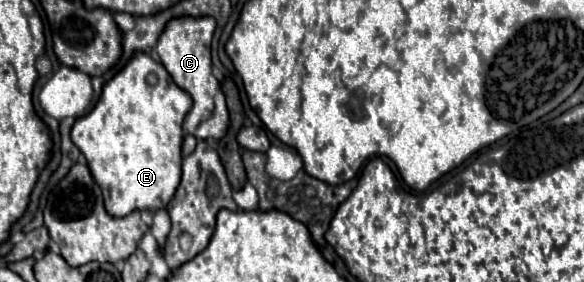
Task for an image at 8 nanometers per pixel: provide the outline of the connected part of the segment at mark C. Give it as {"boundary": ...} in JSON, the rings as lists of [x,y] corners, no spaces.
{"boundary":[[[181,17],[169,21],[159,37],[157,53],[163,67],[169,71],[171,79],[191,95],[193,109],[187,113],[183,129],[197,139],[219,141],[229,129],[229,111],[225,105],[225,95],[219,81],[211,73],[211,37],[215,33],[213,17]]]}

